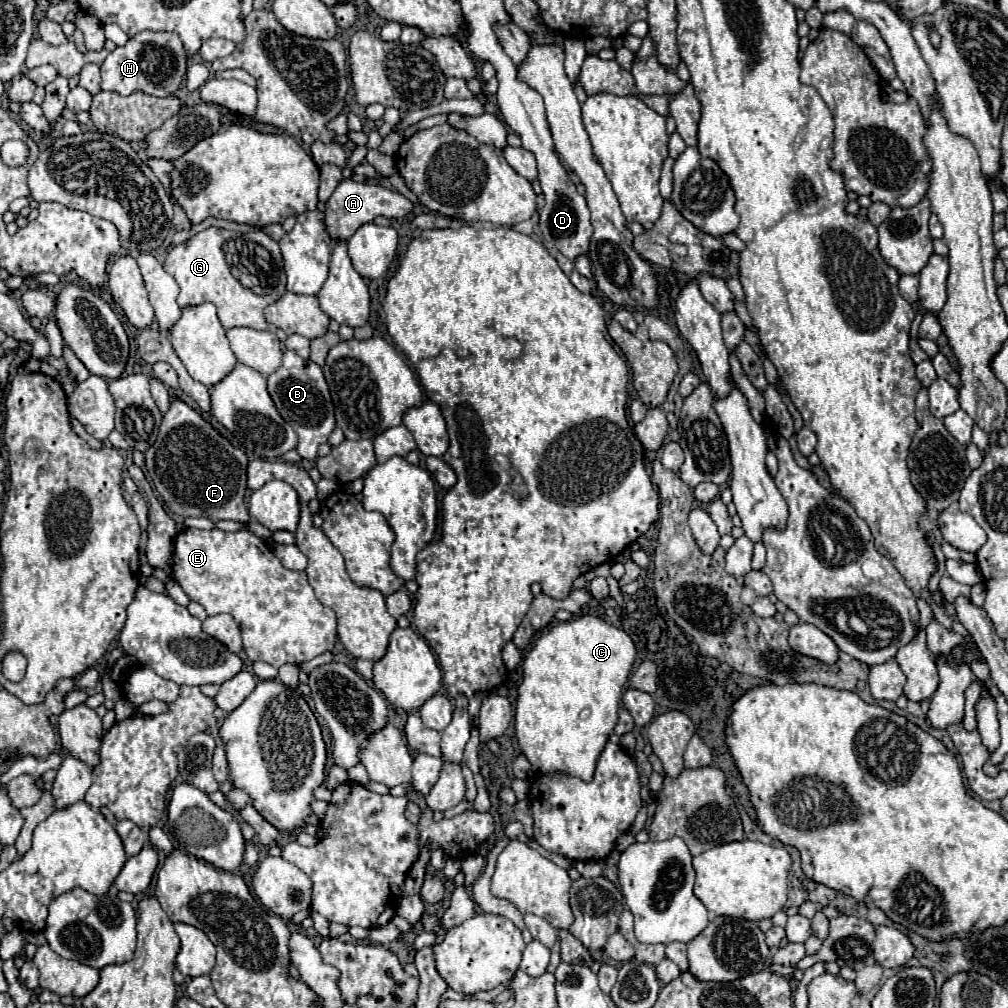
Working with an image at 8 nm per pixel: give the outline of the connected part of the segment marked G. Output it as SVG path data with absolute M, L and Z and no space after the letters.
M207 228L199 234L195 234L191 240L171 246L167 256L165 256L165 270L177 280L181 292L177 296L179 306L195 306L203 302L211 302L217 306L219 320L225 330L235 328L235 326L247 326L255 330L265 330L267 322L263 318L263 308L275 302L273 296L259 296L251 292L249 288L243 288L239 280L233 278L229 264L225 262L221 246L233 236L229 230L219 230L219 228Z

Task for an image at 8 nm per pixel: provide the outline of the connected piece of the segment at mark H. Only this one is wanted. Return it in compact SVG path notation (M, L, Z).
M153 30L139 32L133 38L129 38L125 46L119 46L113 52L109 52L105 62L101 64L101 76L103 76L101 90L119 92L121 96L129 96L135 90L157 98L171 96L179 90L179 86L185 80L187 64L189 64L187 60L189 58L179 34L153 32Z

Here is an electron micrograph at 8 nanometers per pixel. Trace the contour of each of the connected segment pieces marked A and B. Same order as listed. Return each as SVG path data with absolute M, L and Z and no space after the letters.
M343 180L333 196L325 202L325 226L331 238L343 238L347 240L359 226L373 222L377 216L385 218L403 218L407 212L413 212L413 202L401 196L399 192L391 192L375 182L355 182L355 180Z
M283 352L281 366L267 376L267 388L269 396L273 398L281 418L295 430L299 442L297 442L297 452L305 460L315 460L317 458L317 448L319 444L327 442L329 434L335 428L335 414L333 414L333 402L329 396L327 382L323 378L321 368L305 360L301 356L295 356L295 352Z

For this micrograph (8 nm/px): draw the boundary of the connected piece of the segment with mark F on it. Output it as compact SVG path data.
M171 398L169 410L159 426L159 440L145 452L145 468L173 514L203 516L213 522L249 522L245 504L247 456L221 436L209 420L181 398Z

